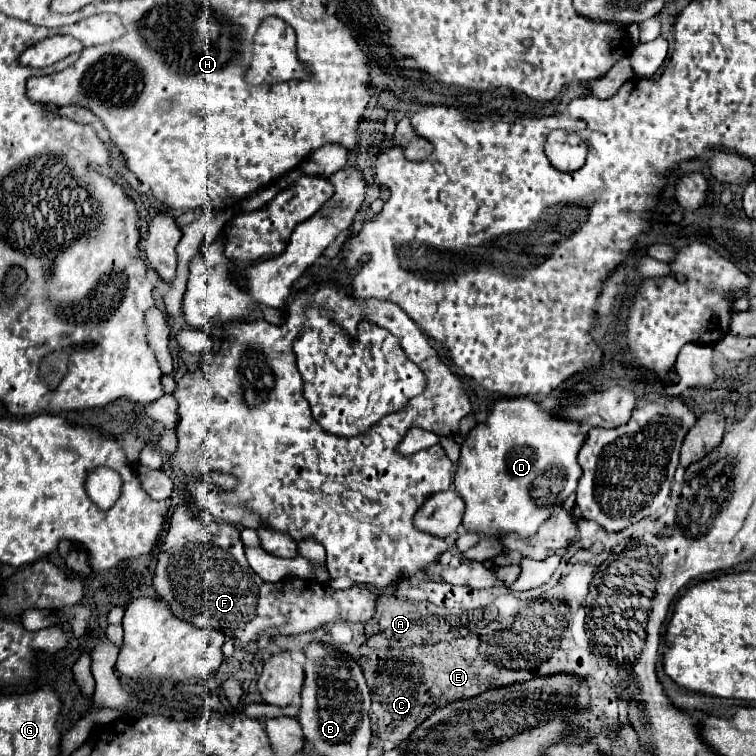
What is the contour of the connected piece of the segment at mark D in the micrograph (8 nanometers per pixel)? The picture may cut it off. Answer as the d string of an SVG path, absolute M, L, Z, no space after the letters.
M501 398L501 400L497 400L497 402L493 404L487 420L485 420L483 424L477 424L477 426L469 432L465 444L461 446L461 456L459 456L459 464L457 464L457 472L455 472L455 480L453 480L453 482L455 482L457 492L459 492L459 494L463 496L463 500L465 500L465 522L463 522L465 530L479 532L479 534L487 534L487 536L497 536L497 538L501 538L501 536L505 536L505 534L511 534L511 532L515 532L515 534L519 534L519 536L531 536L531 534L535 534L537 528L551 516L551 512L553 512L553 508L555 508L555 500L559 500L561 496L563 496L563 500L565 500L571 492L575 492L577 482L579 482L579 478L581 478L581 466L579 466L579 462L577 462L577 452L579 452L579 448L583 446L583 442L585 442L585 434L579 430L579 422L561 418L561 416L557 416L557 414L551 414L549 410L541 410L539 404L537 404L533 398Z

